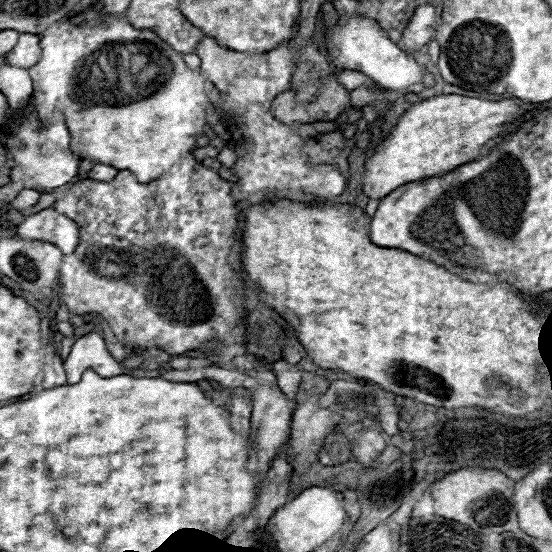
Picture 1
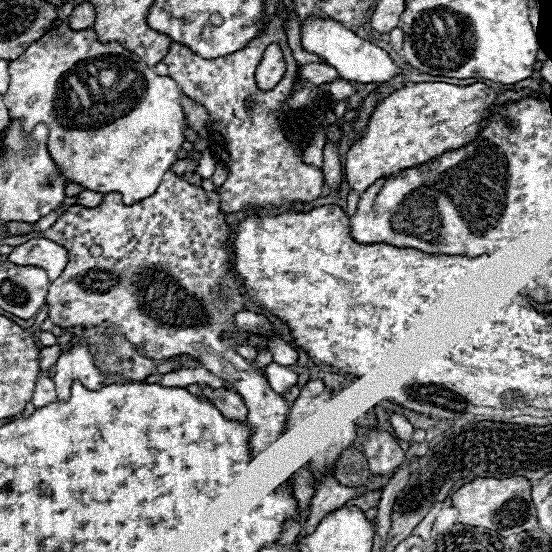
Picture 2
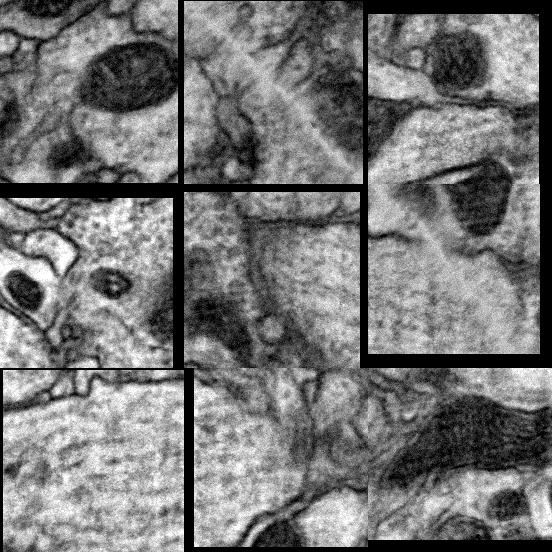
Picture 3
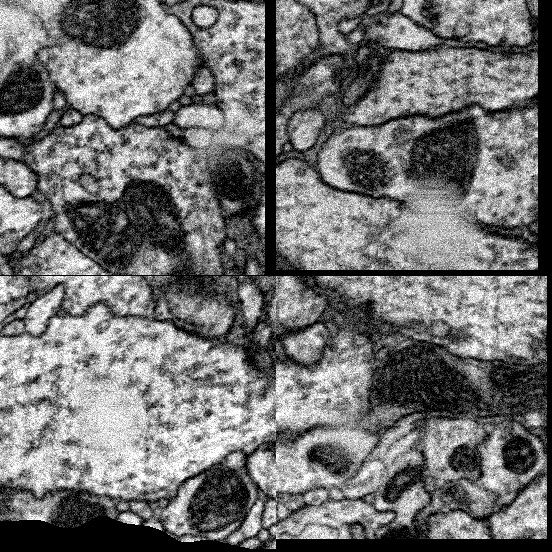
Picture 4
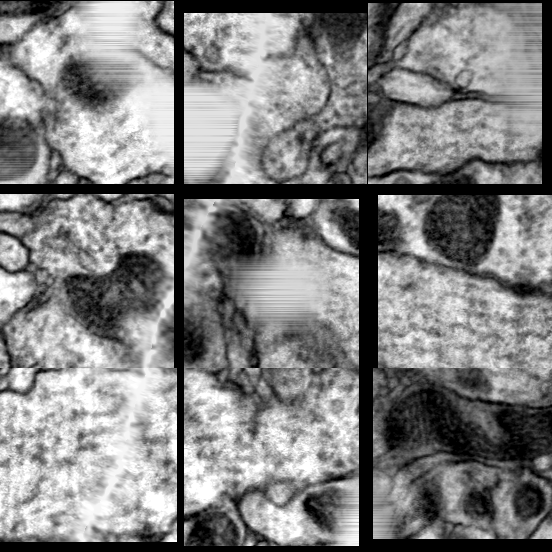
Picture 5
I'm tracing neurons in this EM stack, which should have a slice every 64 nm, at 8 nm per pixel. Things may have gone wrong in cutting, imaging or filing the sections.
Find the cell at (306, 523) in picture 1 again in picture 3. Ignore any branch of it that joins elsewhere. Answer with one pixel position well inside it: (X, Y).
(341, 519)

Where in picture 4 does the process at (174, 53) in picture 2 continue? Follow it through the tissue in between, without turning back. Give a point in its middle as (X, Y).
(253, 47)

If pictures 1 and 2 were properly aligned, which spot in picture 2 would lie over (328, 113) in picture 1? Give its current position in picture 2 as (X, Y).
(297, 110)

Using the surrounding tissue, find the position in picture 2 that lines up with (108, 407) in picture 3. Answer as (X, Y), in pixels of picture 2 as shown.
(92, 413)

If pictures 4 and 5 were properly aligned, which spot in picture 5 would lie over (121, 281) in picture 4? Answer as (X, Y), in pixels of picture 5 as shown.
(103, 356)

